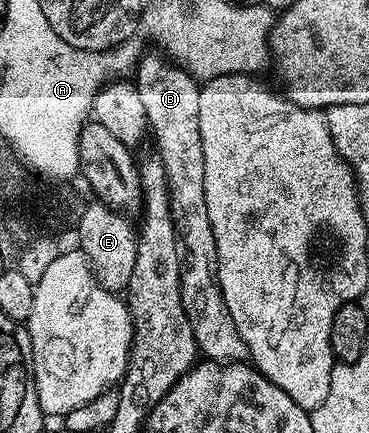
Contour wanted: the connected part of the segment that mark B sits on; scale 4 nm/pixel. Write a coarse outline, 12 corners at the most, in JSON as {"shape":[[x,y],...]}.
{"shape":[[161,53],[132,81],[168,176],[199,355],[250,357],[218,283],[200,86]]}

